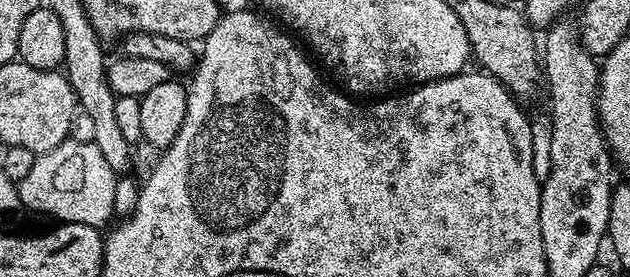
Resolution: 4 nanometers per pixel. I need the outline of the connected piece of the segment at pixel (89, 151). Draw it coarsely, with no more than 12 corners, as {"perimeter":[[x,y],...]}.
{"perimeter":[[95,143],[36,155],[21,202],[102,229],[117,174]]}

